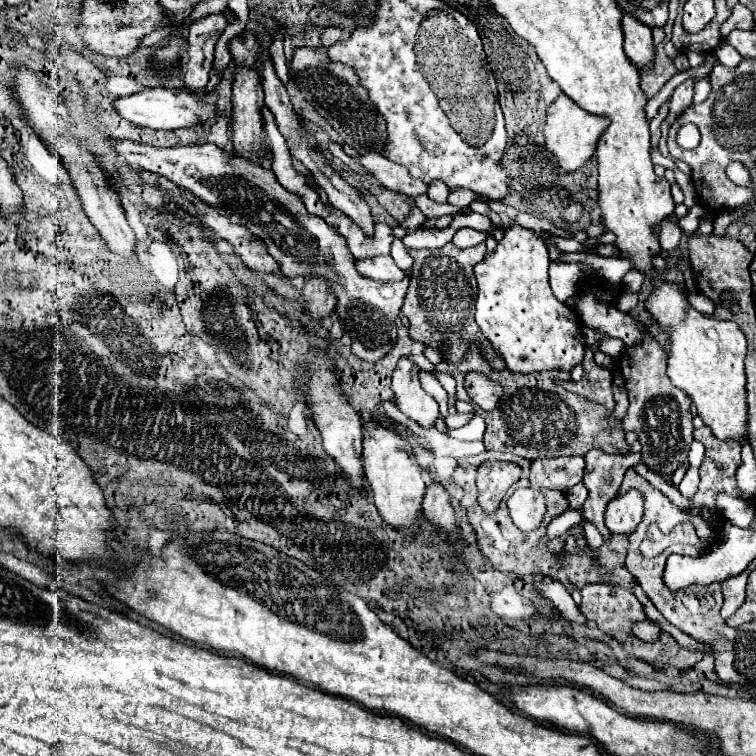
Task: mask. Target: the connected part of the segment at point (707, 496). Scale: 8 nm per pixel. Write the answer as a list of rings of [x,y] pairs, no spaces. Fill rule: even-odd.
[[[708,426],[694,430],[694,438],[706,446],[706,458],[704,458],[704,462],[700,466],[700,486],[698,486],[698,492],[690,498],[688,512],[696,514],[696,516],[702,516],[704,508],[710,510],[710,514],[714,516],[708,522],[710,524],[710,538],[716,542],[720,538],[722,526],[724,526],[724,520],[718,516],[720,512],[716,508],[716,496],[720,492],[724,492],[724,494],[728,494],[732,498],[740,496],[740,488],[738,488],[738,482],[736,482],[736,470],[742,464],[742,460],[740,460],[740,444],[736,444],[736,440],[716,440],[716,436],[712,436],[712,430]]]

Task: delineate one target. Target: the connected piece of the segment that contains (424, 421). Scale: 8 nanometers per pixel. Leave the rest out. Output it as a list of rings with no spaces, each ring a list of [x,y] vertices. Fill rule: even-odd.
[[[402,358],[392,374],[392,392],[398,408],[426,430],[434,428],[440,414],[436,400],[420,388],[418,370],[420,368],[412,364],[410,358]]]

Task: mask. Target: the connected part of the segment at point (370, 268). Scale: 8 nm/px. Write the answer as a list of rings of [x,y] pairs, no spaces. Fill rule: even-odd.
[[[392,256],[384,258],[370,258],[370,260],[356,260],[356,268],[372,280],[378,282],[392,282],[392,280],[404,280],[404,272],[396,266]]]

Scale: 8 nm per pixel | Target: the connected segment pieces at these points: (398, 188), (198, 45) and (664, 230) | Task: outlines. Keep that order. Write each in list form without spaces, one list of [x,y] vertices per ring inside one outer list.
[[[378,152],[362,154],[362,156],[354,158],[354,162],[360,164],[368,176],[376,178],[384,188],[388,188],[392,192],[400,192],[400,194],[416,198],[420,194],[426,194],[426,190],[428,190],[428,186],[422,180],[412,180],[408,176],[406,168],[390,162],[388,158],[380,156]]]
[[[208,14],[188,26],[188,60],[184,72],[188,92],[200,94],[206,88],[214,62],[214,44],[224,32],[224,28],[226,20],[222,14]]]
[[[664,222],[660,226],[660,242],[662,242],[662,248],[668,252],[678,248],[682,236],[684,236],[684,230],[680,228],[678,222]]]

